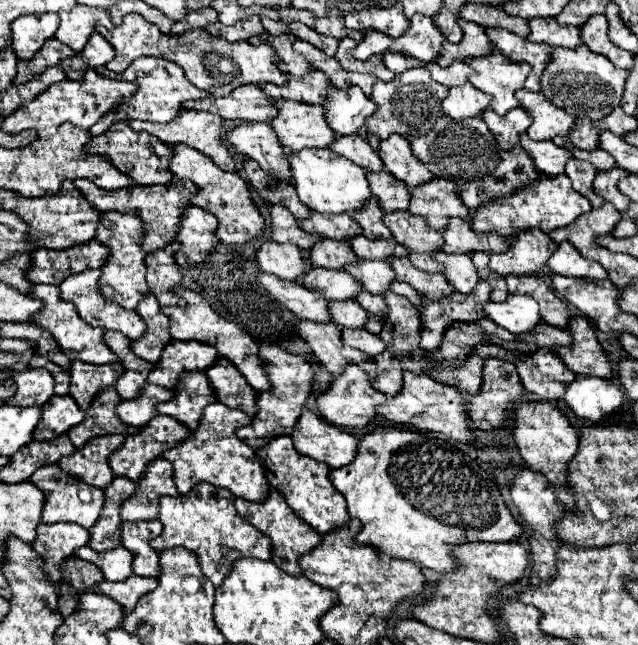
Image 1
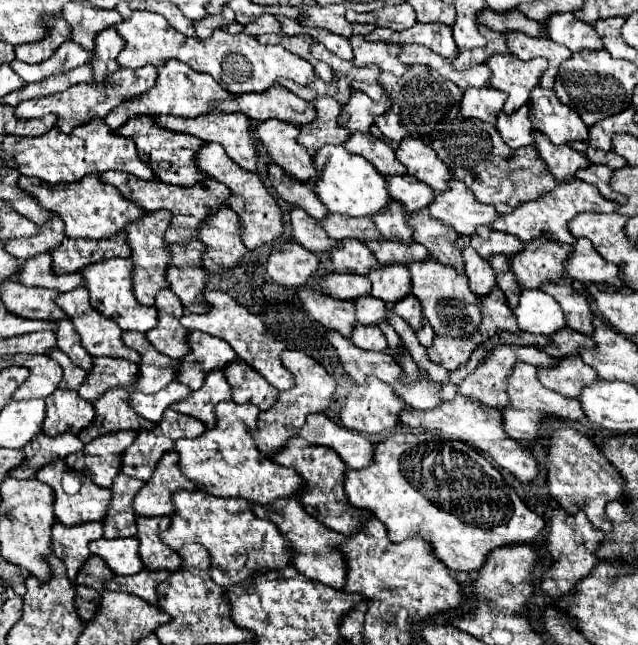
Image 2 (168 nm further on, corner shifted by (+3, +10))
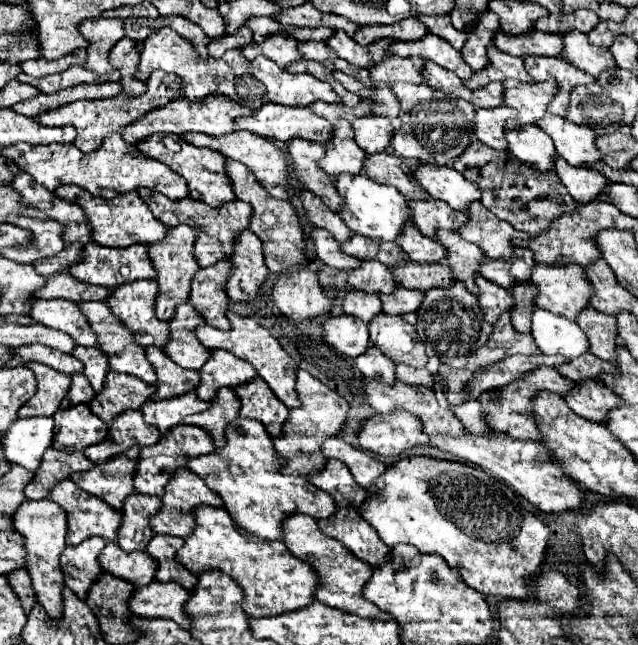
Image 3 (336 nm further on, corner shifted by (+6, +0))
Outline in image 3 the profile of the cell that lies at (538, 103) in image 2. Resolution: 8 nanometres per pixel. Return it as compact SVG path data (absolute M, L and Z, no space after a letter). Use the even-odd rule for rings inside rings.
M558 116L542 120L538 126L554 140L558 154L572 166L582 168L604 158L596 146L596 134L588 126L578 126Z

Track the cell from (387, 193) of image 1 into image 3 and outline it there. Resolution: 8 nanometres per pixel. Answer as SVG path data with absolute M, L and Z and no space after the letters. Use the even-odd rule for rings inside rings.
M410 200L414 224L428 238L438 238L438 230L460 230L468 224L468 216L464 212L456 212L448 208L448 204L440 200Z

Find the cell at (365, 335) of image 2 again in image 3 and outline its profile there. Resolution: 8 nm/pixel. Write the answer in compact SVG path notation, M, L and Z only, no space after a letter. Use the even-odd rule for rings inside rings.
M370 346L368 352L364 352L364 356L356 358L356 366L358 370L368 378L368 380L382 380L386 384L392 384L396 380L394 374L394 364L392 360L388 360L378 348Z

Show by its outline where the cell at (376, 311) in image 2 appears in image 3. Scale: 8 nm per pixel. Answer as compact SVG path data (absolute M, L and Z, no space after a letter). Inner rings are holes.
M382 312L376 320L368 322L368 330L372 346L376 346L392 362L414 368L424 368L428 364L424 344L420 342L414 326L404 322L402 316L388 316Z

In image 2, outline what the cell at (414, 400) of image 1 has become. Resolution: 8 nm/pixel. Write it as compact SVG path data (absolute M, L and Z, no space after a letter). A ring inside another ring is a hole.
M461 394L455 396L455 400L451 402L441 402L439 406L431 408L431 410L413 410L413 408L405 408L399 414L399 420L407 426L413 428L427 428L433 434L439 434L443 438L453 438L453 440L461 440L473 448L479 448L485 456L493 458L495 464L503 466L505 470L509 470L511 474L515 474L523 484L531 482L537 476L537 464L531 456L529 450L525 450L525 444L511 440L501 426L501 412L489 406L481 406L477 400L471 398L463 398Z

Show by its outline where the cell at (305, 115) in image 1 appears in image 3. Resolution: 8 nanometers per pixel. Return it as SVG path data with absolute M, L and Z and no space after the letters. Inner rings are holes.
M348 120L336 126L336 136L326 144L326 156L320 160L320 166L332 174L362 174L362 164L366 160L366 152L356 144L354 130Z

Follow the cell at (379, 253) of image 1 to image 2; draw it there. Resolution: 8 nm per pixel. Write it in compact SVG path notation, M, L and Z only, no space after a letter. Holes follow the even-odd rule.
M371 240L365 244L375 254L379 264L407 264L431 258L427 248L421 244L405 244L399 240Z

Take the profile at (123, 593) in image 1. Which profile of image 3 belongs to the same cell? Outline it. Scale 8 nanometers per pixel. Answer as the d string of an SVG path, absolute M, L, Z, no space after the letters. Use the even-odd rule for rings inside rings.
M158 582L138 588L128 600L130 610L142 618L170 618L182 628L190 628L190 618L184 610L190 592L172 582Z

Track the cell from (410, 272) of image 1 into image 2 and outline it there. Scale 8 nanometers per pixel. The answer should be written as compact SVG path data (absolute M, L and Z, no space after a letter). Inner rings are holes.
M435 260L411 262L407 264L413 284L413 294L419 298L423 306L423 314L433 326L435 334L451 334L451 336L465 336L471 334L479 324L479 304L477 296L467 286L467 276L457 274L449 266L441 266Z

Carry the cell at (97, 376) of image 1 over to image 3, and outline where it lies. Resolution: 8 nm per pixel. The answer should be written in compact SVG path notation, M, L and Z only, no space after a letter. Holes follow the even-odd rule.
M108 372L104 390L96 394L90 408L108 426L126 410L140 410L156 392L156 386L136 380L136 376L124 376L118 372Z

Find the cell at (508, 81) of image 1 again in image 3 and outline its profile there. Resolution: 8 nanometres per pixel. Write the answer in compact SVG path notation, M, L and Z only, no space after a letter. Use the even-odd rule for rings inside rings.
M506 80L504 82L504 104L514 108L518 112L518 122L508 120L506 130L514 130L516 124L536 124L538 120L544 118L548 104L552 98L558 94L558 84L556 80L546 80L538 84L522 84L516 80Z

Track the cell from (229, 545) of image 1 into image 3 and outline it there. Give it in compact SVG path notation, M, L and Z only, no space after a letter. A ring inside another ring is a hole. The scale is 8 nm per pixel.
M202 506L196 510L196 530L190 538L186 538L178 560L194 574L204 570L220 570L236 580L246 592L244 610L252 618L266 618L304 608L314 600L314 590L320 584L316 570L308 562L296 558L286 544L276 544L272 540L252 538L248 532L238 532L224 508Z

